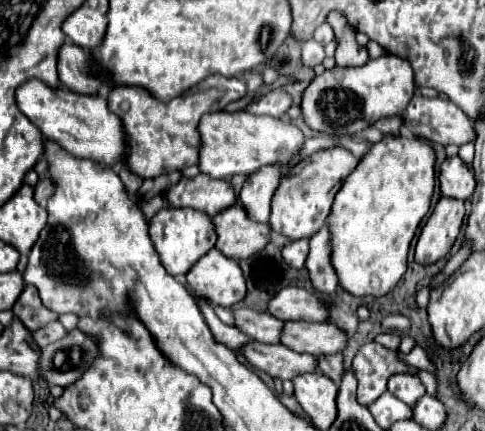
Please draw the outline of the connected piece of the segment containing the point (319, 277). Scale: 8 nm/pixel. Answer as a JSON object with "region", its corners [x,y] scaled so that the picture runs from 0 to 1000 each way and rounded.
{"region":[[[674,524],[658,543],[641,548],[641,585],[633,594],[633,622],[654,677],[687,682],[695,668],[695,636],[682,617],[682,538]]]}

